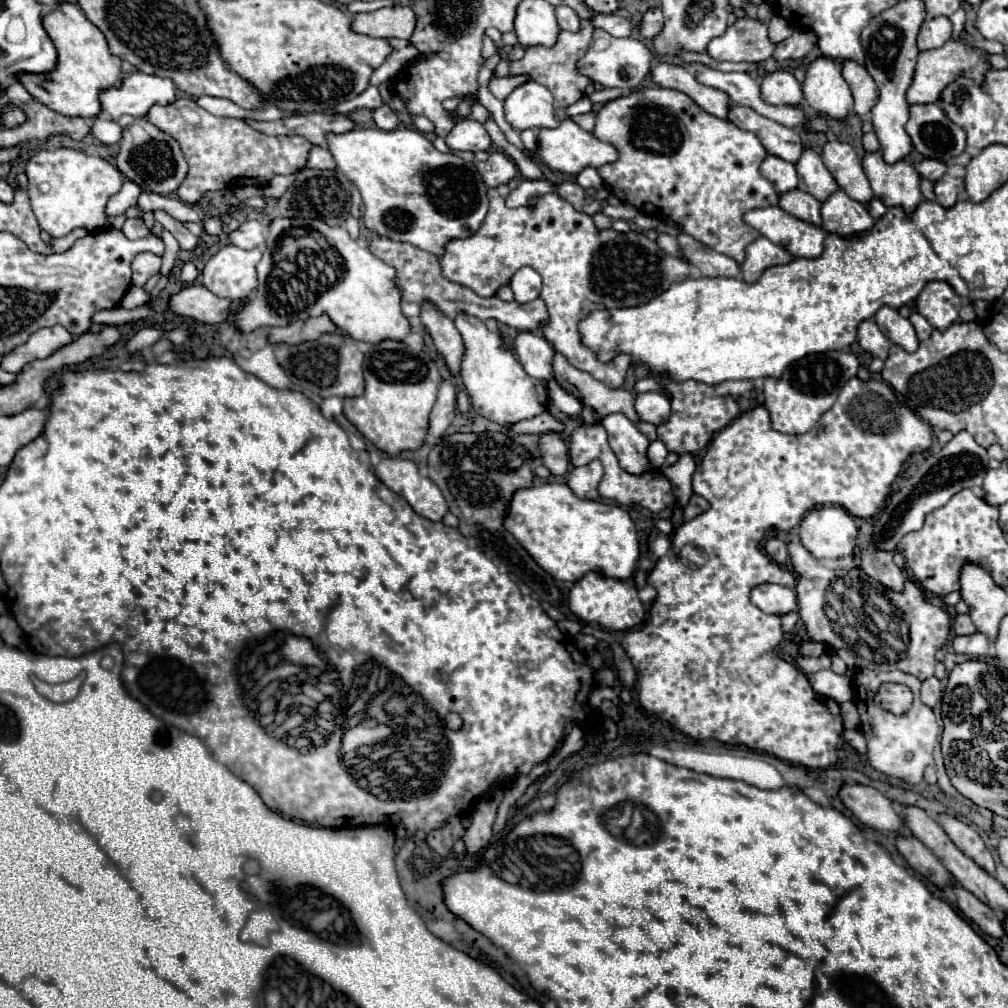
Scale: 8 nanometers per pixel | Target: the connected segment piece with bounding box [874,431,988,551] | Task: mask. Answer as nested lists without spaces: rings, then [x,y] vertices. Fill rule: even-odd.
[[[960,431],[958,435],[954,435],[954,439],[950,443],[946,443],[938,453],[932,453],[930,457],[926,457],[926,461],[916,469],[916,473],[910,479],[906,479],[906,483],[900,491],[890,495],[884,511],[880,513],[880,517],[874,525],[874,547],[882,549],[882,551],[894,551],[896,543],[906,533],[922,529],[924,517],[930,511],[946,505],[950,501],[950,497],[956,495],[958,491],[962,491],[966,487],[982,485],[986,471],[988,471],[986,449],[980,447],[974,441],[974,437],[966,431]]]

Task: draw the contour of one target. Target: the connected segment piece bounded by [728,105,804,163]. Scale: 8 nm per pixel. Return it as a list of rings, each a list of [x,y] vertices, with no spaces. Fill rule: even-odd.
[[[732,105],[728,119],[736,127],[754,133],[760,139],[760,143],[764,145],[764,149],[768,151],[768,155],[780,157],[788,163],[796,163],[800,159],[804,145],[796,131],[792,131],[776,121],[770,121],[770,119],[758,115],[754,109],[748,109],[742,105]]]

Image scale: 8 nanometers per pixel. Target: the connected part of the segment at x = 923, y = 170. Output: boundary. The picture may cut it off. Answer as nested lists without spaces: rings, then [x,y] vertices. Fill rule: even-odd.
[[[922,159],[914,167],[920,173],[920,177],[930,179],[930,181],[938,181],[946,173],[946,165],[942,161],[938,161],[938,159]]]

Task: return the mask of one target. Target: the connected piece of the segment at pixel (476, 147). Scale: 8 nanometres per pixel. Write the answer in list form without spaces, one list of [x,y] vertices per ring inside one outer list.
[[[458,119],[444,141],[452,151],[474,151],[474,153],[488,151],[492,145],[484,125],[474,119]]]

